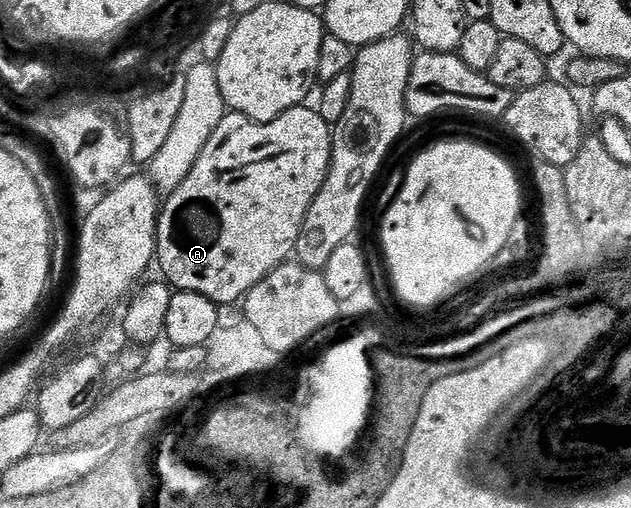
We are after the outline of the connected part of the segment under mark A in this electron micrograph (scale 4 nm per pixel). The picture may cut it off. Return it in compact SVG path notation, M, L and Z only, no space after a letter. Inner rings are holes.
M307 104L295 105L290 111L278 115L270 123L258 123L251 121L241 113L225 112L222 123L218 123L214 135L206 139L206 147L202 147L202 155L194 163L190 175L182 179L182 183L174 192L167 194L163 202L160 217L156 220L156 260L155 264L160 265L163 280L167 281L176 291L194 291L198 295L206 295L215 305L234 305L243 302L248 292L262 280L270 275L278 266L287 262L295 254L296 244L300 238L300 232L306 219L306 211L310 211L310 203L322 191L322 183L326 183L328 169L332 165L332 134L333 126L322 119L322 115L315 109L308 109Z

